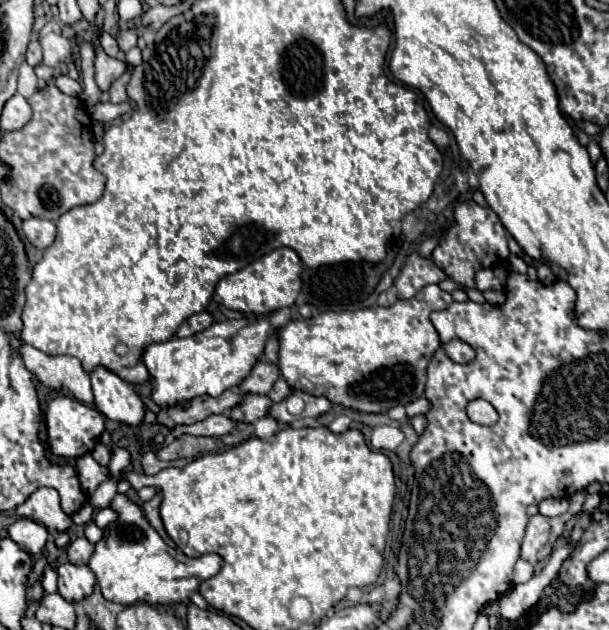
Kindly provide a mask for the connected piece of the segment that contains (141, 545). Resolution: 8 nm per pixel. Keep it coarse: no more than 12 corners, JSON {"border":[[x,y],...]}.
{"border":[[125,494],[93,574],[119,604],[187,602],[223,564],[169,548]]}

